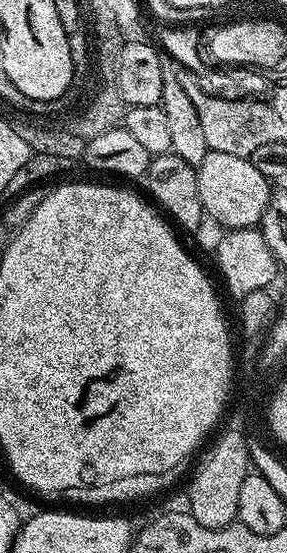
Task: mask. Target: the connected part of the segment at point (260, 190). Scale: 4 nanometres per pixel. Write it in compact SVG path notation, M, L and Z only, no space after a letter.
M210 150L196 168L196 177L198 198L202 198L205 216L216 219L225 230L259 225L268 205L270 180L249 157Z

